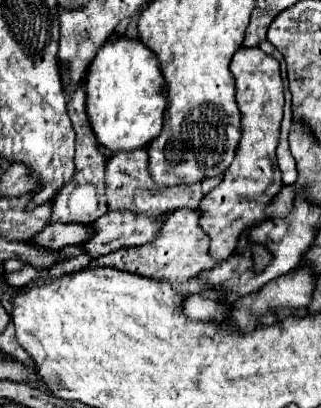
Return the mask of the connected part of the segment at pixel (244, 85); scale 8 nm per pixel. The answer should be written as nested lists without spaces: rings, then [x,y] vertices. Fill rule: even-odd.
[[[241,47],[233,55],[231,73],[237,83],[243,137],[223,181],[209,191],[199,205],[199,225],[211,239],[209,255],[215,263],[227,261],[229,255],[233,255],[241,231],[257,225],[265,217],[269,201],[283,189],[281,169],[275,157],[279,125],[283,119],[283,81],[279,75],[279,63],[271,55],[265,55],[259,47]]]

